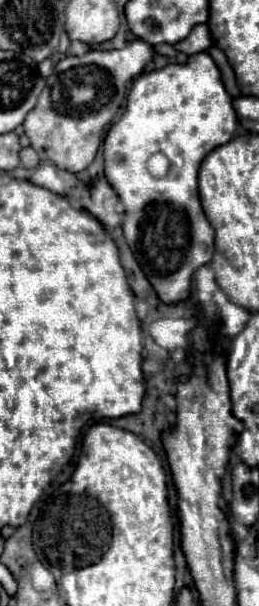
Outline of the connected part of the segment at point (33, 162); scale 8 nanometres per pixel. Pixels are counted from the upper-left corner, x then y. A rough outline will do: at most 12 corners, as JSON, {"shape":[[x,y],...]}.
{"shape":[[32,147],[20,151],[24,167],[36,167],[40,163],[38,153]]}

